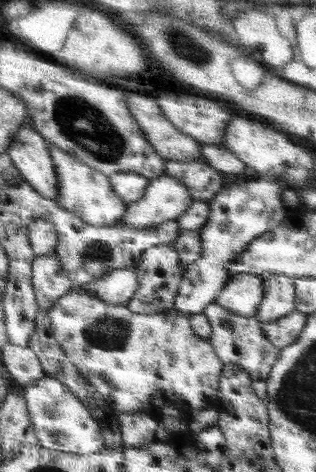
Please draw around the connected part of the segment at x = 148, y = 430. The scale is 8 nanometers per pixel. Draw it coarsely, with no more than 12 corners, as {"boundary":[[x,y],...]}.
{"boundary":[[149,412],[117,415],[125,447],[155,442],[158,418]]}

